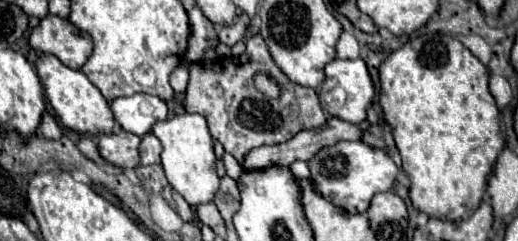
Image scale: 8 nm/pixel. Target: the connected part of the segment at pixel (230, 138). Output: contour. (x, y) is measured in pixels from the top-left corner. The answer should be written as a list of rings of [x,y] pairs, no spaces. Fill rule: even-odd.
[[[252,35],[246,43],[246,53],[240,57],[228,59],[218,57],[212,61],[192,63],[184,107],[186,111],[198,111],[200,115],[204,115],[212,137],[224,145],[226,153],[230,153],[238,163],[242,163],[250,149],[284,143],[292,139],[298,131],[312,129],[326,121],[326,113],[322,113],[322,109],[302,107],[302,105],[320,105],[318,93],[306,87],[306,103],[304,103],[304,91],[300,89],[298,97],[298,91],[292,89],[288,83],[290,79],[282,75],[282,71],[272,61],[264,39],[260,35]],[[238,59],[252,59],[252,63],[244,63]],[[256,73],[276,75],[276,83],[282,89],[278,99],[270,99],[254,87]]]

